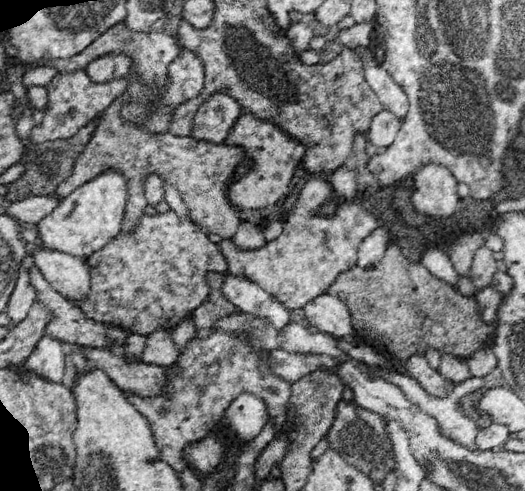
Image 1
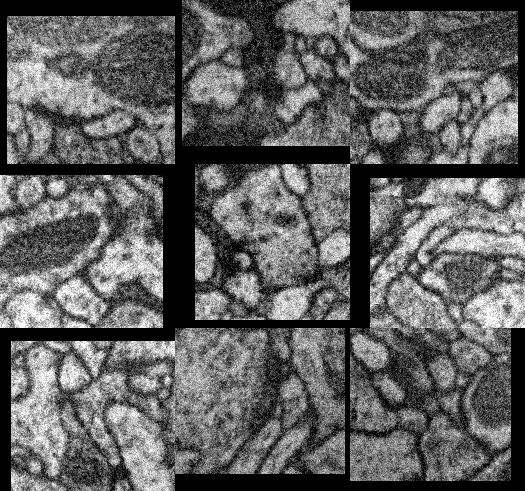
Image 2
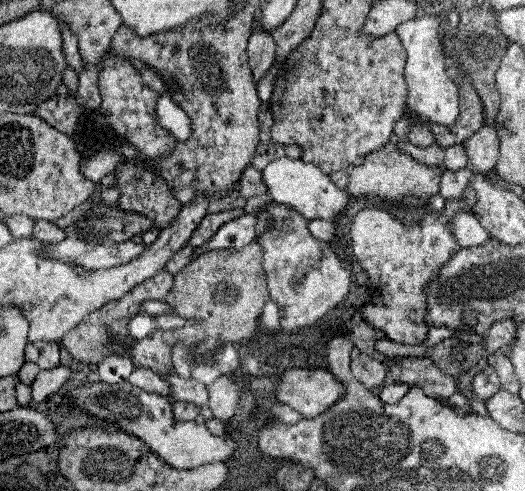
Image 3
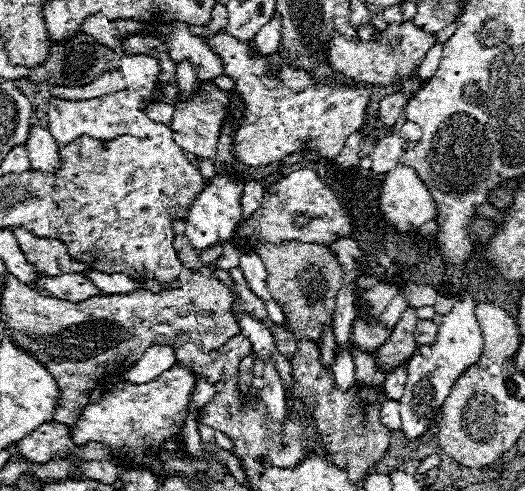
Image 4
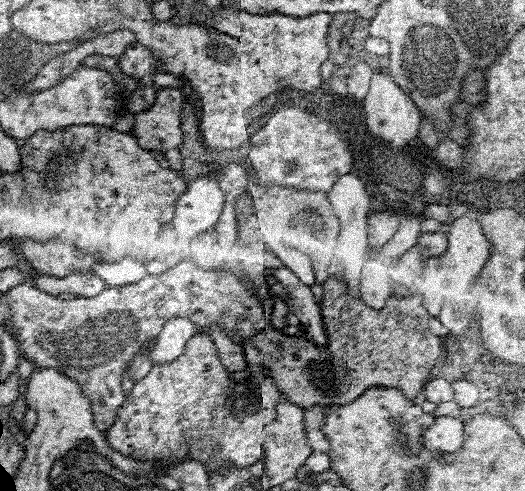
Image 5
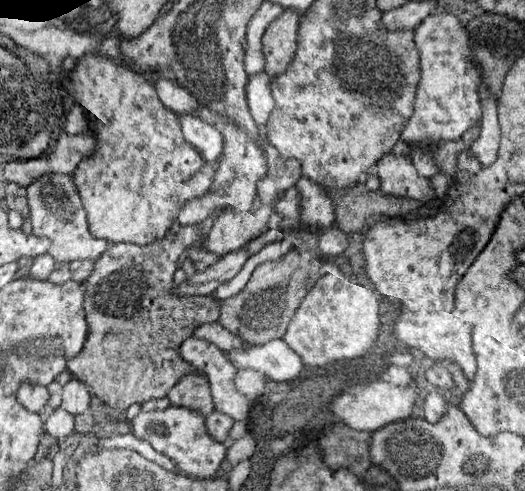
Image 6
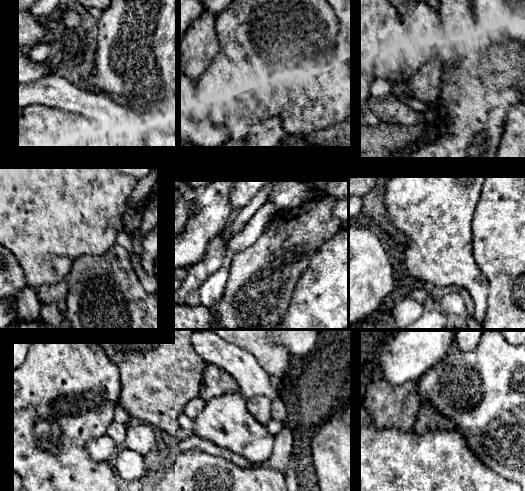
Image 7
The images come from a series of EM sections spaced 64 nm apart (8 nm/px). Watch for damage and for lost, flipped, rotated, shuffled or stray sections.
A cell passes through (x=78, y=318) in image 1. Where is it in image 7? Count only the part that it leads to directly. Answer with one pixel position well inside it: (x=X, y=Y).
(x=201, y=44)

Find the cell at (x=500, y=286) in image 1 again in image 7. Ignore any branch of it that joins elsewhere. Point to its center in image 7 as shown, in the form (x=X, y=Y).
(x=259, y=406)

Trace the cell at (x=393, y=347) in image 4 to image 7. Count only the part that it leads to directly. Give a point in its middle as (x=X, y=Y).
(x=218, y=382)

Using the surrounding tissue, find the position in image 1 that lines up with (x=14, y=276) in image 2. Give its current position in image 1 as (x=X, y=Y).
(x=214, y=42)

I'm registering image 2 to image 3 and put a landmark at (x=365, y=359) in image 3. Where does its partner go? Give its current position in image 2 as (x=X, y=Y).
(x=146, y=158)

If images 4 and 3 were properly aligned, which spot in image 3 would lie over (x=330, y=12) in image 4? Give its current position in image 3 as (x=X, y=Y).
(x=510, y=302)

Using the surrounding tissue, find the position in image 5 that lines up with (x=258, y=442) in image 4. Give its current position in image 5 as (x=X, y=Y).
(x=311, y=384)

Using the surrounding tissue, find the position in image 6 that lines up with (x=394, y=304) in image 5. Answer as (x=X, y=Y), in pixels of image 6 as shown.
(x=171, y=369)

